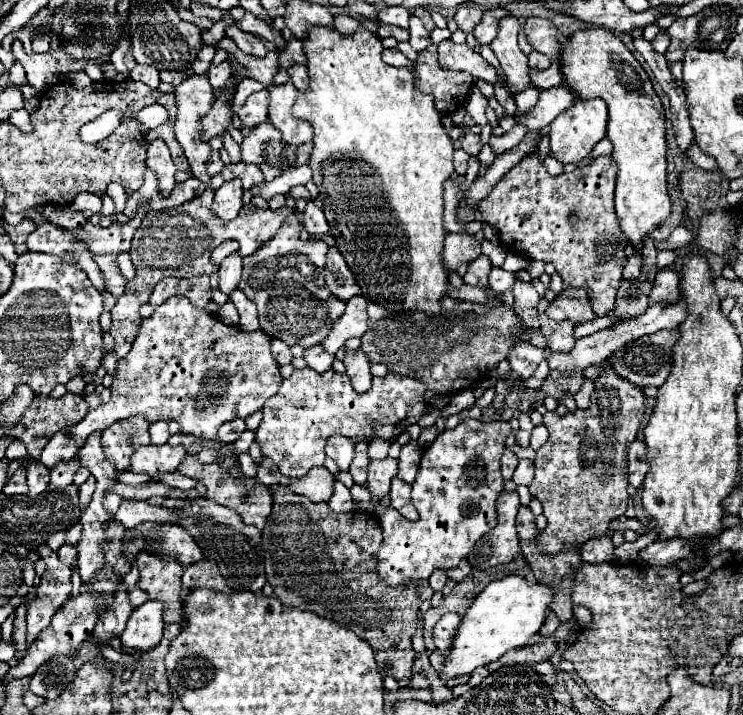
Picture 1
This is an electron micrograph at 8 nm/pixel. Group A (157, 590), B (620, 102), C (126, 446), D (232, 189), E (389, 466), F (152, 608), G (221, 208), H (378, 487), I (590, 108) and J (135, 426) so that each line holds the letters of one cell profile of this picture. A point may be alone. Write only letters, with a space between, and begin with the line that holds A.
A
B
C J
D G
E H
F
I

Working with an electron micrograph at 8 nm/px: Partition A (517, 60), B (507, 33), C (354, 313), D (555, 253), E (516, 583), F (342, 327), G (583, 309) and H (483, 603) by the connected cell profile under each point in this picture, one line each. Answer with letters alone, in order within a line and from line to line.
A B
C F
D
E H
G

